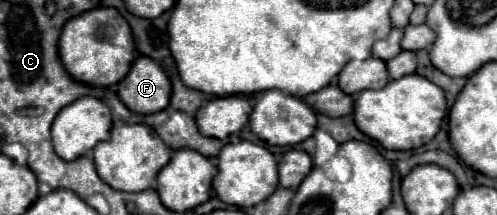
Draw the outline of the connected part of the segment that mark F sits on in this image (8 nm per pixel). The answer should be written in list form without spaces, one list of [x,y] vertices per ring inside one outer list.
[[[137,57],[131,71],[119,83],[119,99],[129,111],[149,115],[163,111],[169,105],[171,81],[163,73],[161,65],[147,57]]]

